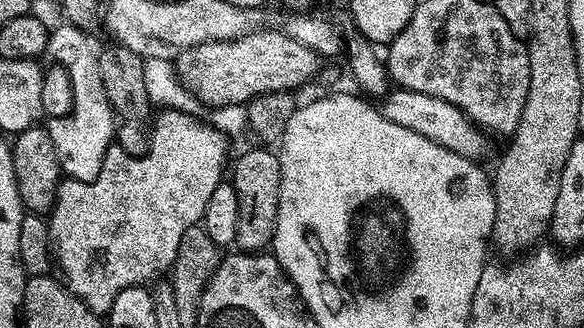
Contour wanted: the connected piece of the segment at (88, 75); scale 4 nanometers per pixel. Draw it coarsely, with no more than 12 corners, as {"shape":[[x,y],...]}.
{"shape":[[66,21],[45,55],[67,70],[72,109],[46,129],[60,172],[88,183],[113,146],[117,116],[100,44]]}

